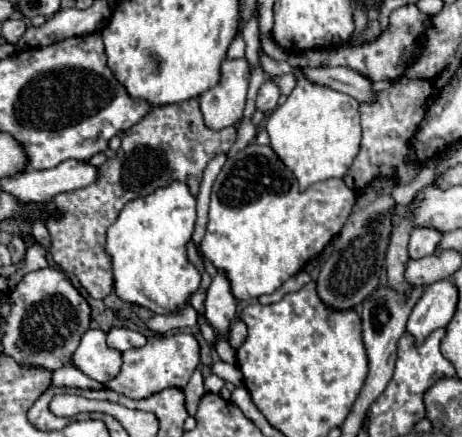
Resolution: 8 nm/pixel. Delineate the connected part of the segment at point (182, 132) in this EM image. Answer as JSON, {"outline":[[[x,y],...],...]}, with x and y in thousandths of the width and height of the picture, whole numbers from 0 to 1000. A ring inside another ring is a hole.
{"outline":[[[429,227],[329,245],[307,277],[286,286],[264,309],[264,336],[247,359],[229,364],[212,382],[212,405],[199,423],[130,442],[91,469],[95,510],[113,547],[108,584],[117,588],[121,606],[139,625],[165,629],[195,680],[234,680],[242,670],[242,625],[234,584],[225,584],[225,547],[229,524],[255,501],[264,474],[290,455],[320,451],[338,432],[364,428],[377,414],[403,419],[411,442],[424,451],[450,368],[489,350],[506,323],[506,291],[459,300],[442,286],[437,259],[429,249]],[[459,323],[463,341],[450,336]]]}

